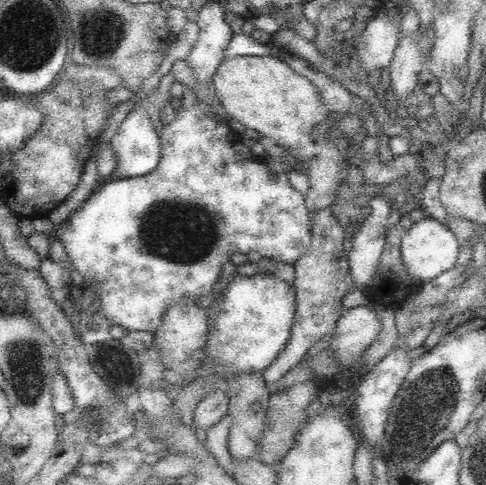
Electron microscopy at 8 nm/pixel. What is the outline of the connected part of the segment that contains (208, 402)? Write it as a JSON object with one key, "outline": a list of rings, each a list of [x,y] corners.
{"outline":[[[217,388],[198,402],[194,412],[195,428],[207,430],[229,414],[229,400],[223,388]]]}

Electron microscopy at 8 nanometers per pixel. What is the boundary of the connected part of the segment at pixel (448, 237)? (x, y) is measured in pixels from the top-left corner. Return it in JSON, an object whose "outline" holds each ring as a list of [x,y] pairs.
{"outline":[[[425,217],[424,220],[413,224],[402,237],[400,250],[406,271],[415,281],[420,281],[420,284],[436,278],[441,272],[456,265],[461,243],[447,225],[443,220]]]}

